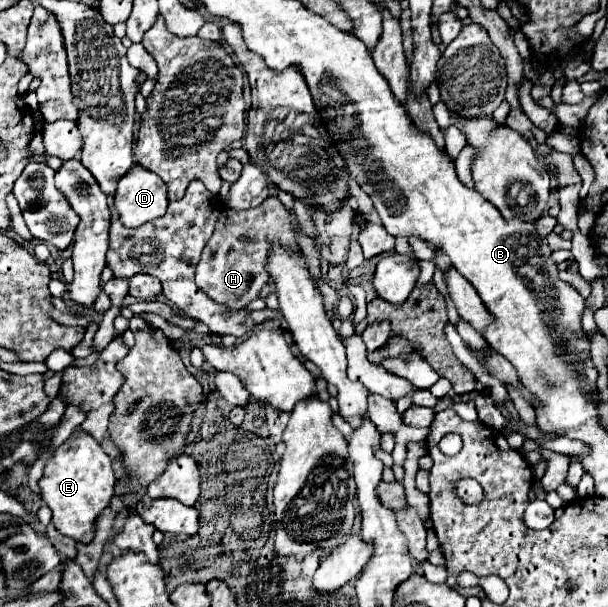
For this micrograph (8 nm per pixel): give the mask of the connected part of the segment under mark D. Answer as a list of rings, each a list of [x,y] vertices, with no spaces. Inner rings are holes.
[[[133,167],[125,173],[115,191],[113,207],[127,227],[141,227],[143,223],[161,217],[167,211],[167,187],[151,171]]]

